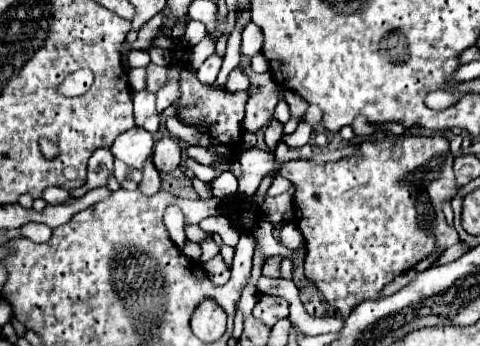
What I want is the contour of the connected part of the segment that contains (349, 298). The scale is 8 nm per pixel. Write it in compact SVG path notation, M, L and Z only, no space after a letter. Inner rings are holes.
M406 135L402 141L364 141L354 155L336 163L312 165L312 161L290 161L278 175L296 185L294 195L294 221L300 227L306 241L304 271L316 283L324 299L342 315L348 317L356 305L366 299L376 299L386 283L400 273L412 269L426 255L438 247L450 247L458 243L458 233L446 225L442 203L450 201L460 189L454 183L454 157L450 153L448 139L442 135ZM398 145L404 155L400 161L392 157L392 149Z

